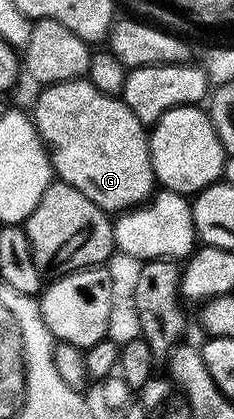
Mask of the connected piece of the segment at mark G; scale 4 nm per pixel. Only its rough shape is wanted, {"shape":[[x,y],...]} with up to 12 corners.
{"shape":[[88,79],[40,91],[55,176],[109,215],[158,187],[147,126]]}

